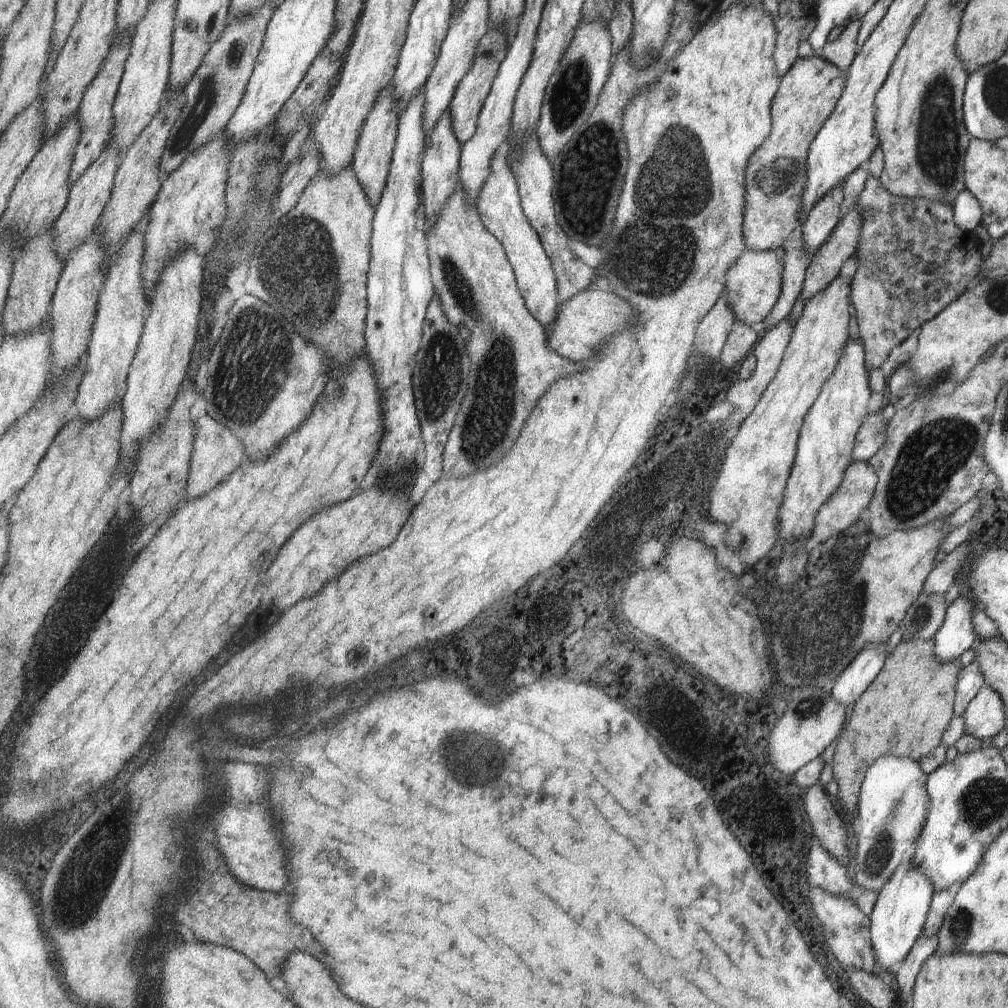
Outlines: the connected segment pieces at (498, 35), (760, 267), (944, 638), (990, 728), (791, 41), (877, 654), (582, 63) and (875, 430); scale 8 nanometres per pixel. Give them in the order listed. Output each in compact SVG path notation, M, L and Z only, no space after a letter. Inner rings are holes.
M506 27L488 31L478 46L474 67L459 85L453 102L450 104L450 115L453 120L455 134L462 145L470 141L478 131L479 117L482 114L487 97L490 95L495 77L499 74L499 69L502 67L502 62L507 58L510 44L509 37L506 36Z
M746 249L726 272L723 294L734 318L751 326L763 322L770 313L780 293L784 271L776 251L752 251Z
M959 595L946 606L943 622L932 638L936 659L952 661L965 650L973 648L977 640L970 615L974 604L967 597Z
M985 684L969 701L962 714L964 732L981 742L991 738L1004 728L1004 706L999 695Z
M789 16L782 21L781 26L776 31L772 59L779 78L787 72L791 63L798 56L796 48L800 40L802 20L803 18L795 19L793 16Z
M885 643L864 644L837 675L829 692L844 708L871 684L885 660Z
M581 20L571 46L568 48L557 72L551 77L542 104L542 118L535 130L542 151L554 161L575 136L598 106L603 88L610 79L613 58L613 38L609 25L604 21Z
M867 413L855 433L850 462L867 462L869 457L881 448L886 437L885 429L886 422L881 414Z

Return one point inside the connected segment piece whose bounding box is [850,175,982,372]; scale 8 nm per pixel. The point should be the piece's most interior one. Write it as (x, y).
(913, 260)

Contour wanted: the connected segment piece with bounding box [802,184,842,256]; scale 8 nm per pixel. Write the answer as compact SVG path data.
M836 184L808 210L802 224L802 241L810 256L839 220L841 199L842 185Z

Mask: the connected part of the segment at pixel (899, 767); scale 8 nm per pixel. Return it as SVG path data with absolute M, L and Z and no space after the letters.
M881 755L865 771L848 832L855 836L853 880L864 890L879 892L895 867L908 856L921 832L929 808L926 775L911 758Z

